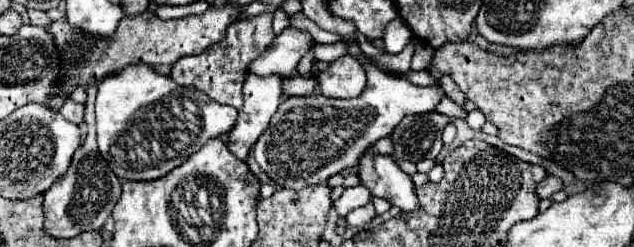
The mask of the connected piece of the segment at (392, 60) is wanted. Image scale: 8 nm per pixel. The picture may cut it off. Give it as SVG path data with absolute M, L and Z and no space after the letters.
M358 30L356 31L355 39L358 41L364 53L368 53L370 57L374 57L376 63L382 65L386 71L392 71L392 75L404 77L406 71L412 71L412 69L410 69L410 59L412 59L412 53L414 53L414 39L412 39L412 43L410 43L402 53L398 53L398 55L388 55L388 53L384 53L382 49L374 47Z

